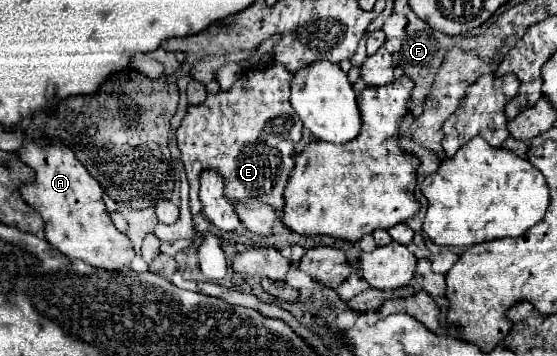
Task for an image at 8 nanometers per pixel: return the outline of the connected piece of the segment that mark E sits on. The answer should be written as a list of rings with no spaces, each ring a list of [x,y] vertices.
[[[284,66],[270,68],[246,68],[242,70],[238,82],[230,90],[220,90],[218,94],[208,94],[198,106],[188,106],[188,112],[176,132],[178,148],[182,152],[182,162],[186,166],[190,182],[190,206],[192,214],[200,212],[198,200],[198,176],[206,168],[216,168],[226,178],[226,198],[230,202],[250,202],[258,200],[274,210],[284,206],[284,188],[288,184],[290,172],[294,168],[294,144],[302,138],[302,120],[290,104],[290,82],[294,74],[286,72]]]

